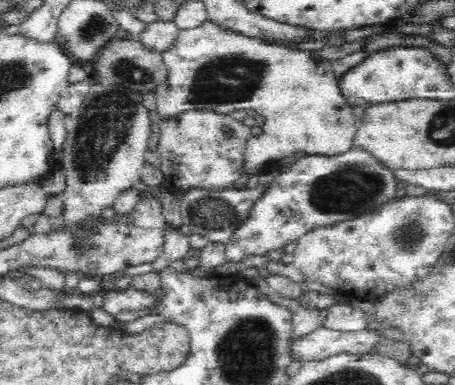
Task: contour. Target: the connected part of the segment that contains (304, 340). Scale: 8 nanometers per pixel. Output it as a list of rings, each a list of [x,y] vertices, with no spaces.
[[[322,326],[314,332],[290,341],[289,357],[292,362],[320,362],[335,354],[373,352],[381,337],[371,330],[341,332]]]

